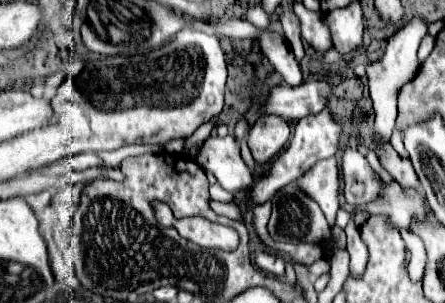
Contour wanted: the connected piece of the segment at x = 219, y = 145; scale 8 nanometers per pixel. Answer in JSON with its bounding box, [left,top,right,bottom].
[195,136,253,194]

